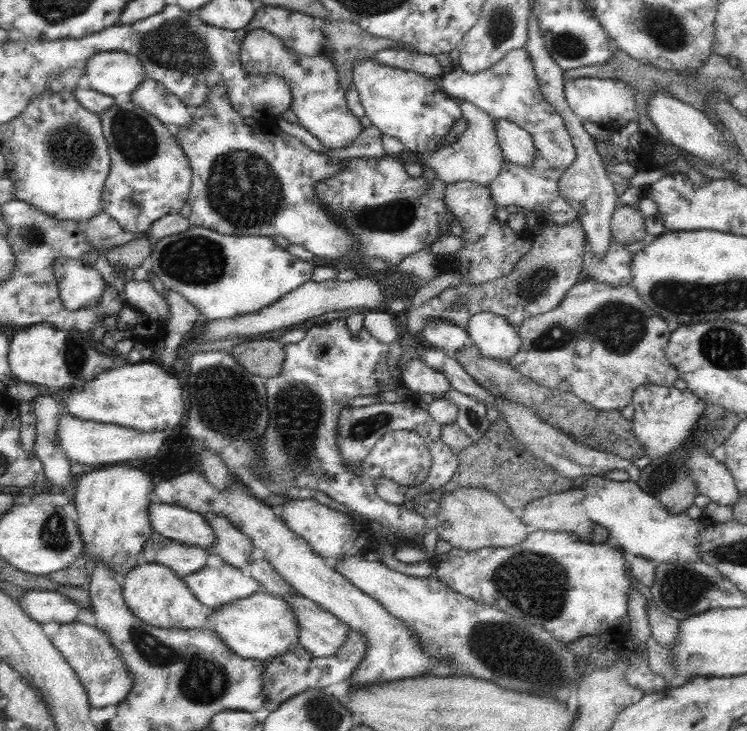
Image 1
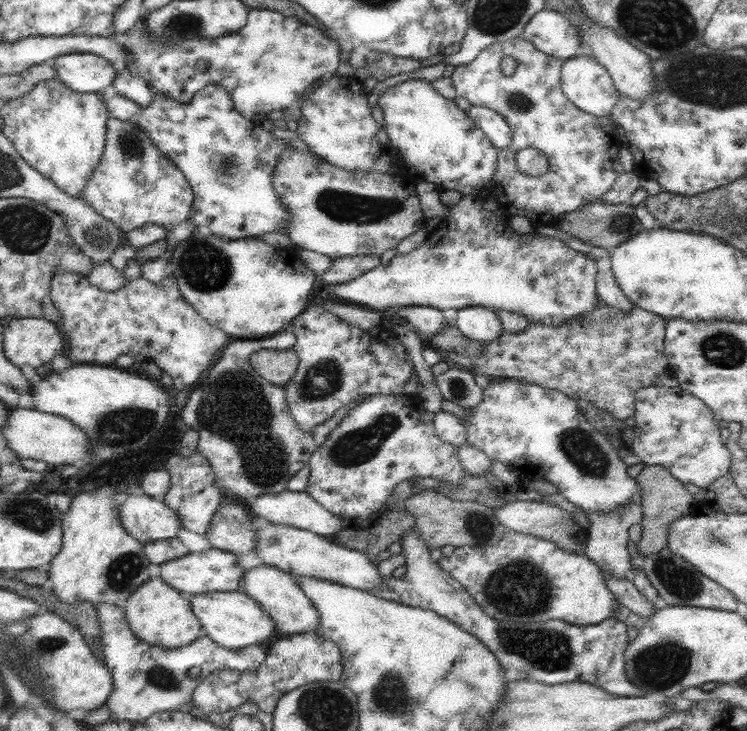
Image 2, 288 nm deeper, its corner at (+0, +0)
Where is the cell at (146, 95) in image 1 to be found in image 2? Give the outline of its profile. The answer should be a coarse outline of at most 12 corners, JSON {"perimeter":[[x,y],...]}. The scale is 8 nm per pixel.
{"perimeter":[[131,68],[119,70],[111,86],[145,108],[153,90]]}

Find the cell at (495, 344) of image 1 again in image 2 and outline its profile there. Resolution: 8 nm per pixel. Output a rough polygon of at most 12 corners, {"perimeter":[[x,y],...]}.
{"perimeter":[[463,308],[455,328],[485,344],[503,334],[497,312]]}

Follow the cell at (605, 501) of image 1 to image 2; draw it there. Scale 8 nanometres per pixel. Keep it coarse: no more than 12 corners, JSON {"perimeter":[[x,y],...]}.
{"perimeter":[[491,378],[465,444],[605,514],[639,488],[581,402]]}

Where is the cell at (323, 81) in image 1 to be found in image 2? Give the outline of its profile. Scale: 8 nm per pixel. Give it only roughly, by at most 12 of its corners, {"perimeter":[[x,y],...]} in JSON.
{"perimeter":[[333,76],[299,104],[297,136],[347,172],[391,172],[367,98]]}

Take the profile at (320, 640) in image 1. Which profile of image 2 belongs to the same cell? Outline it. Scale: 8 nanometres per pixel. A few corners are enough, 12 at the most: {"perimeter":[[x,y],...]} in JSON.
{"perimeter":[[245,570],[239,590],[277,638],[315,632],[317,610],[295,576]]}

